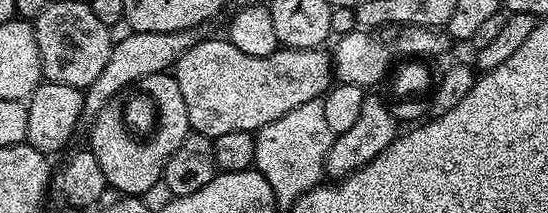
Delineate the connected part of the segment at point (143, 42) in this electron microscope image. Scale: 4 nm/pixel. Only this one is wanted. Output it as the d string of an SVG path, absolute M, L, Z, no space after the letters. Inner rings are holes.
M187 28L181 32L167 32L166 34L150 34L149 32L129 31L128 36L124 36L115 41L110 50L110 58L106 62L106 67L98 78L88 88L83 89L84 94L84 116L91 118L102 110L102 106L107 100L119 97L123 88L133 87L134 82L139 82L150 74L167 72L175 69L178 58L190 50L198 39L198 32L195 28Z

